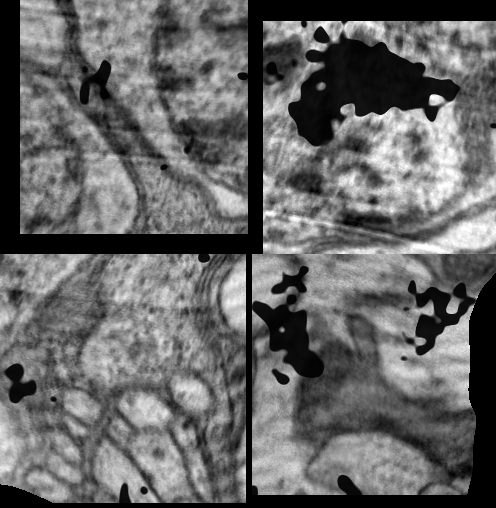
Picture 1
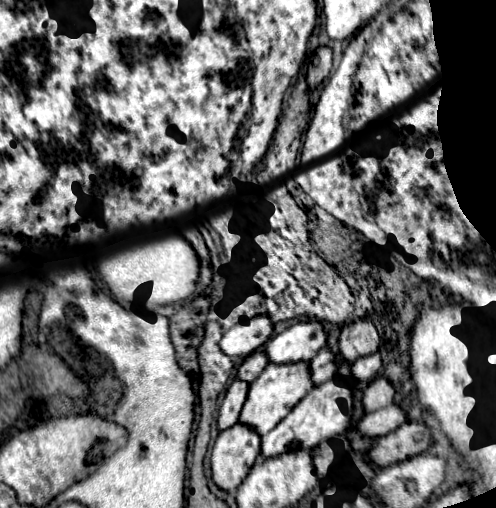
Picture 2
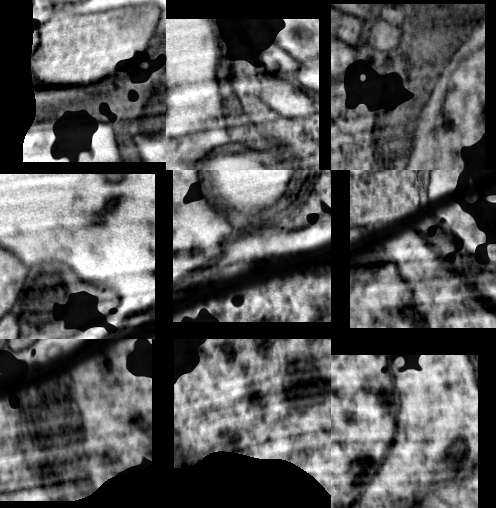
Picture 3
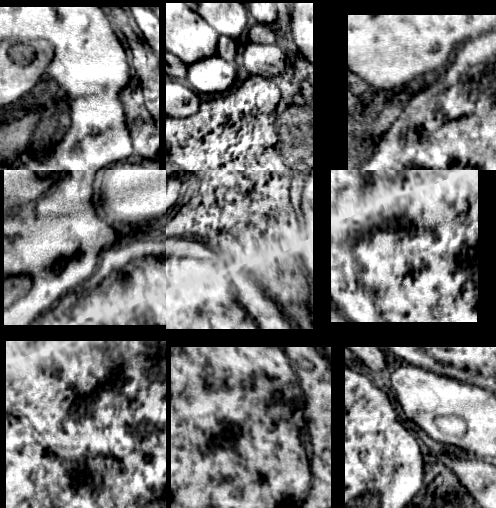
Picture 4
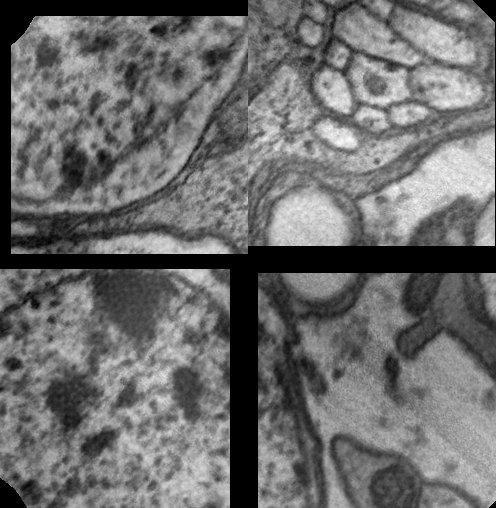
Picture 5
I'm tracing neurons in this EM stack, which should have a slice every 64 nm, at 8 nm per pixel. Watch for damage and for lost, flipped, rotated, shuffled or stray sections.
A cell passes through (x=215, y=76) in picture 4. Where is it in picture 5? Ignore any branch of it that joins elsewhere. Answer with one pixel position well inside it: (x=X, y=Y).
(x=330, y=88)

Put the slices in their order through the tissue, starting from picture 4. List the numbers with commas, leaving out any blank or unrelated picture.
4, 2, 1, 3, 5

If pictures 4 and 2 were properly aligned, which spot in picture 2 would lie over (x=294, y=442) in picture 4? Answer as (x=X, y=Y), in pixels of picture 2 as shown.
(x=221, y=27)

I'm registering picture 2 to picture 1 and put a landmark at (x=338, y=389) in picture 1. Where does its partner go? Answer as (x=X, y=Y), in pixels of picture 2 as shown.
(x=73, y=371)

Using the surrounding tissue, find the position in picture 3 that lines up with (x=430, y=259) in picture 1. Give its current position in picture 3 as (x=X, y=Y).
(x=78, y=284)

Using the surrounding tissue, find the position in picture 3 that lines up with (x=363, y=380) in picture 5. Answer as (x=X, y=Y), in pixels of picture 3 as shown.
(x=128, y=235)

